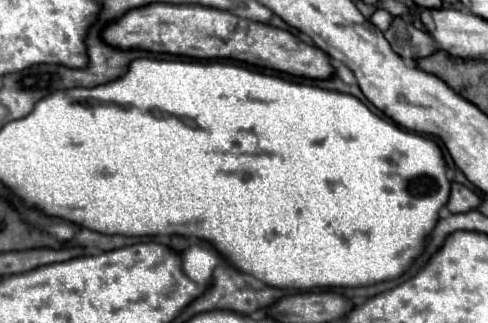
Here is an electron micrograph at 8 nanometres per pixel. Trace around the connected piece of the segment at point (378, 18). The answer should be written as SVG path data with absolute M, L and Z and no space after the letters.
M378 11L378 13L374 13L372 17L370 17L370 21L380 29L380 31L386 31L388 27L390 27L390 23L392 23L392 15L390 13L386 13L386 11Z

